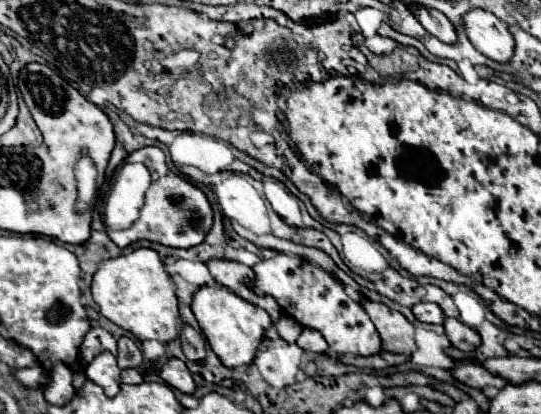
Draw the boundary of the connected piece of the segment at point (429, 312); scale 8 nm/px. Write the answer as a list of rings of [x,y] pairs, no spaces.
[[[420,302],[412,308],[414,316],[424,322],[424,324],[442,324],[444,322],[444,314],[442,310],[436,306],[436,304],[430,304],[430,302]]]

